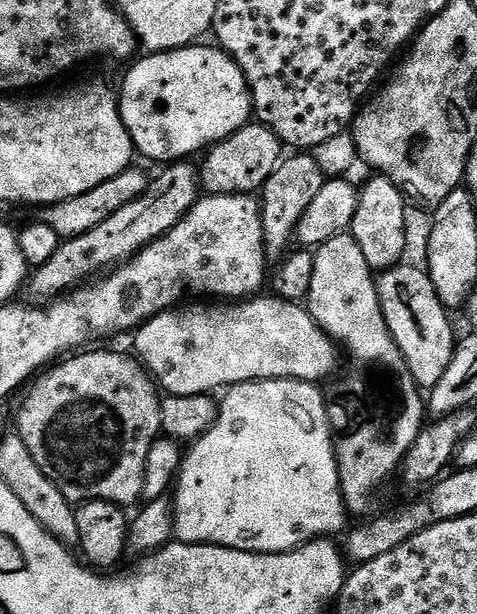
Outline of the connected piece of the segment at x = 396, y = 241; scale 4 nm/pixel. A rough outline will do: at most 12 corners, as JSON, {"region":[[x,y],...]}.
{"region":[[388,177],[359,189],[349,232],[373,271],[407,249],[408,202]]}

